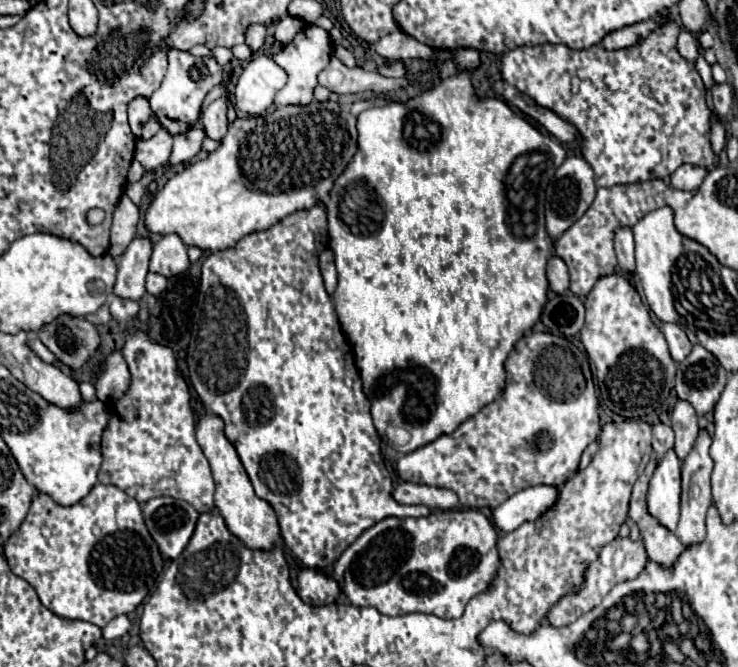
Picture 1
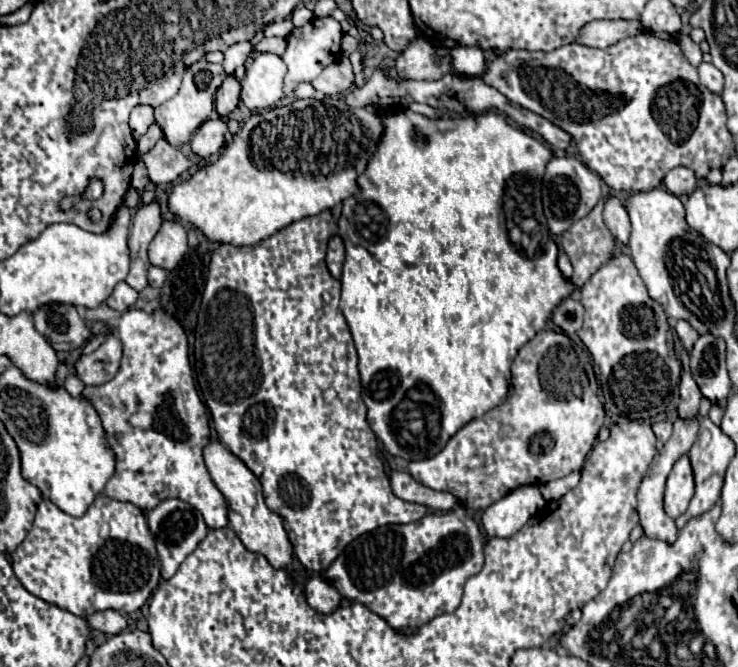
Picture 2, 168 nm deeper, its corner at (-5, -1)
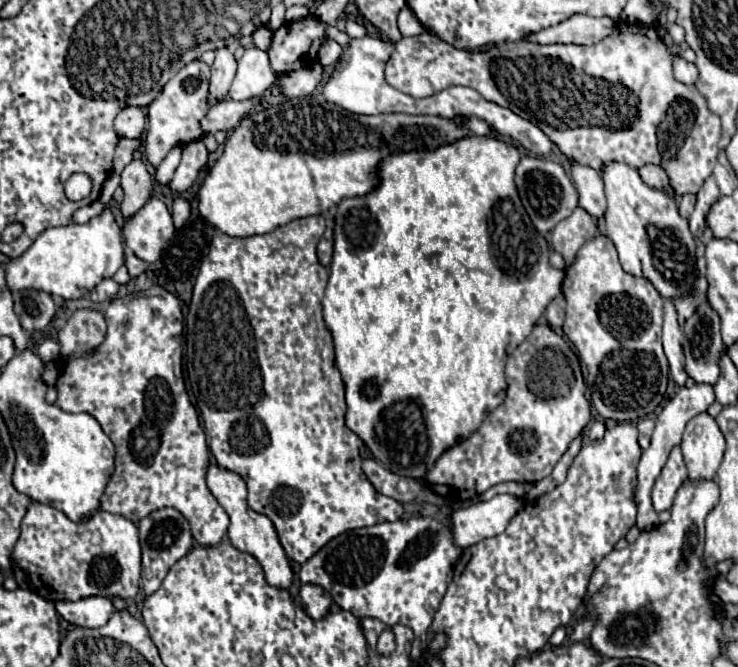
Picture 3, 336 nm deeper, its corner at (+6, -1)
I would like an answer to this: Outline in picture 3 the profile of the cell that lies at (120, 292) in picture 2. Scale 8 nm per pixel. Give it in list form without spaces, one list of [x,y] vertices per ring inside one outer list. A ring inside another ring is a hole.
[[[106,278],[106,280],[102,280],[102,282],[90,292],[90,300],[94,300],[94,302],[104,302],[104,300],[114,298],[116,292],[118,292],[118,284],[116,284],[112,278]]]

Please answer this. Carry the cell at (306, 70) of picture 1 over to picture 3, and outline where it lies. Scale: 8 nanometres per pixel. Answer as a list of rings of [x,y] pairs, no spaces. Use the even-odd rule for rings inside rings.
[[[316,16],[282,24],[274,32],[272,46],[268,50],[272,70],[276,74],[286,74],[314,62],[322,42],[326,40],[326,28],[328,26]]]

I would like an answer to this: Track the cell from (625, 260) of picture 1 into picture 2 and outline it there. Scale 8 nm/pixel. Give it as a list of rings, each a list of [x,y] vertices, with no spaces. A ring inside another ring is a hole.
[[[609,196],[605,202],[605,224],[611,230],[611,234],[615,236],[617,242],[621,244],[629,244],[629,236],[631,236],[631,222],[629,222],[629,214],[623,206],[623,202],[619,198]]]

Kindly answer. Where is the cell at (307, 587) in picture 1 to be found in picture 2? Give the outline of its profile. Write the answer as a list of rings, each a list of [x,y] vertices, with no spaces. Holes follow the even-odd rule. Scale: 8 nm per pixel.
[[[313,576],[311,580],[307,580],[305,596],[307,596],[307,604],[313,610],[319,610],[321,614],[331,614],[341,604],[339,592],[323,576]]]

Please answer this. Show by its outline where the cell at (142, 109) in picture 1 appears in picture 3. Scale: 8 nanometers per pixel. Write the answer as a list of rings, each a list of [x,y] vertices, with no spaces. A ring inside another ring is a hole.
[[[126,106],[124,110],[118,112],[114,120],[114,130],[118,138],[140,138],[146,128],[146,116],[142,114],[140,108]]]

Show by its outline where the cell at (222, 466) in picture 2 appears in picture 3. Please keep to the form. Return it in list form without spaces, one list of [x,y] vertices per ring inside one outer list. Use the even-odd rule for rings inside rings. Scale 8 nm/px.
[[[210,466],[208,470],[208,488],[214,494],[214,498],[218,500],[218,504],[226,510],[226,514],[230,516],[230,526],[228,526],[228,538],[232,542],[234,548],[238,548],[240,552],[248,552],[252,554],[260,566],[264,568],[266,580],[270,586],[274,588],[290,588],[292,584],[292,568],[290,562],[284,554],[284,548],[280,546],[278,534],[272,526],[272,520],[266,518],[264,514],[258,514],[254,510],[250,510],[250,506],[246,504],[246,486],[244,480],[238,474],[232,474],[230,470],[224,470],[220,466]]]

